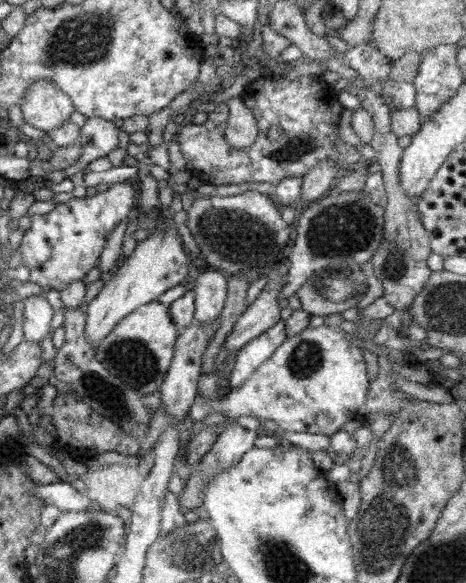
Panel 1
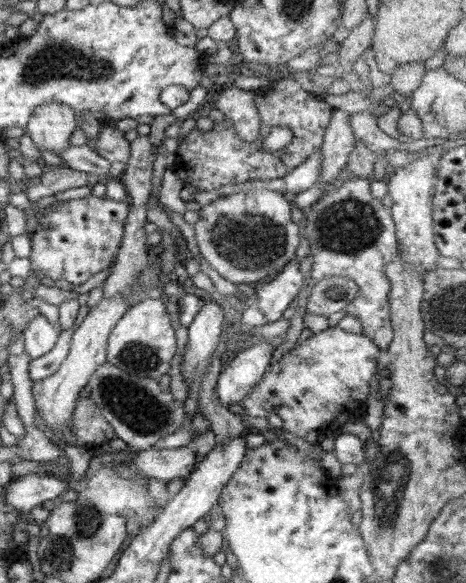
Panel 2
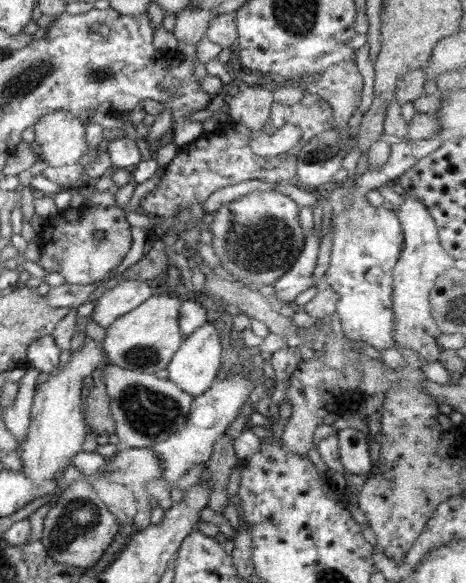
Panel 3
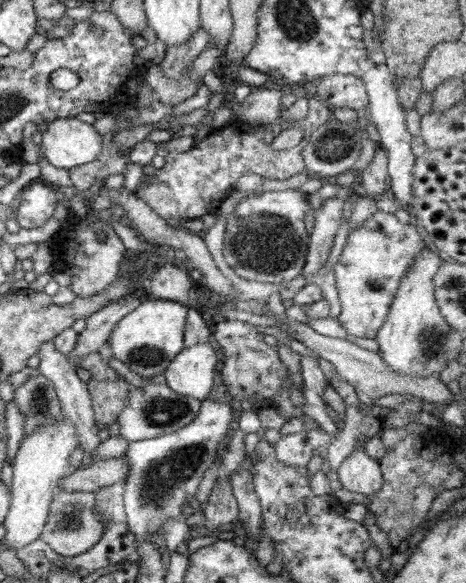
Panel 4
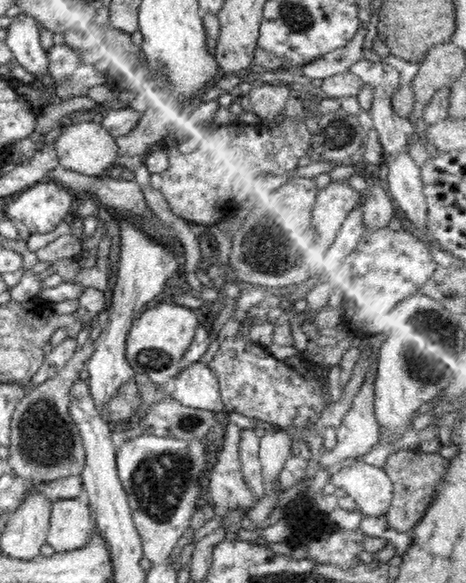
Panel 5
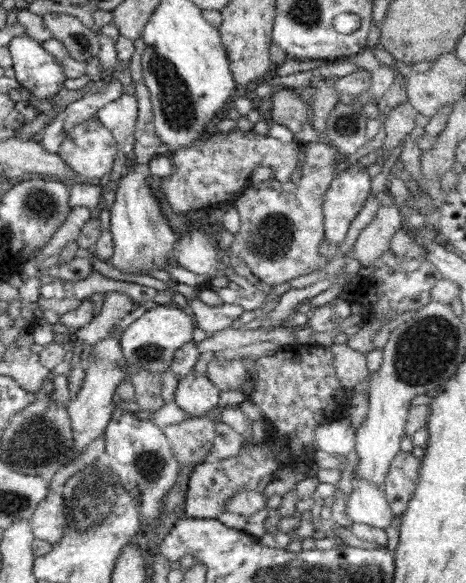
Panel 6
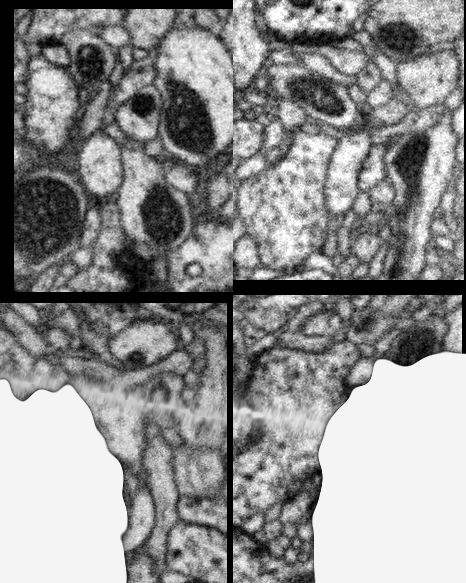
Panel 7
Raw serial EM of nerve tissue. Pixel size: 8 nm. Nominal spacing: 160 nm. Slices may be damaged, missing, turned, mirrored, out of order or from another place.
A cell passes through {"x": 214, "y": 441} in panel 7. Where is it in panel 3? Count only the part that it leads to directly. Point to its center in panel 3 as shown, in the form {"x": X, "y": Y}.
{"x": 194, "y": 368}

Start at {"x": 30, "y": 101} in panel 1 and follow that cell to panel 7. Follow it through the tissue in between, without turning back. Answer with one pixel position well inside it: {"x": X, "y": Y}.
{"x": 99, "y": 162}

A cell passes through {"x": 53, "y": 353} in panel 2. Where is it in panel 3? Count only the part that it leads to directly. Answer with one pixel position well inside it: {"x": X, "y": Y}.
{"x": 17, "y": 418}

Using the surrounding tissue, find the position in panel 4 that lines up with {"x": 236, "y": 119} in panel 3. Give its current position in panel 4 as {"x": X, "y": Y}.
{"x": 236, "y": 119}

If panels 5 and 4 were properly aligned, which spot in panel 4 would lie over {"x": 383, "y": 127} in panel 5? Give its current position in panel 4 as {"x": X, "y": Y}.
{"x": 388, "y": 131}

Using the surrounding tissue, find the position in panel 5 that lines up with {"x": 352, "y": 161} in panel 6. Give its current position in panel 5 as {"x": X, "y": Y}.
{"x": 347, "y": 157}

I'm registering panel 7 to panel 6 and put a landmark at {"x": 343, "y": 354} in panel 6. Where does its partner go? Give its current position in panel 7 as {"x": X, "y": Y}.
{"x": 333, "y": 355}

